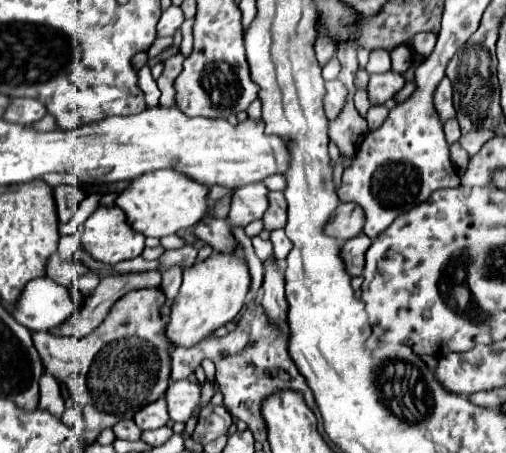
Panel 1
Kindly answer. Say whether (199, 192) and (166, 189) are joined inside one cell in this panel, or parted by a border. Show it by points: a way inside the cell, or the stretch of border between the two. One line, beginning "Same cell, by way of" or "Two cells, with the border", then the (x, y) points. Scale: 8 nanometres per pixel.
Same cell, by way of (191, 186)

